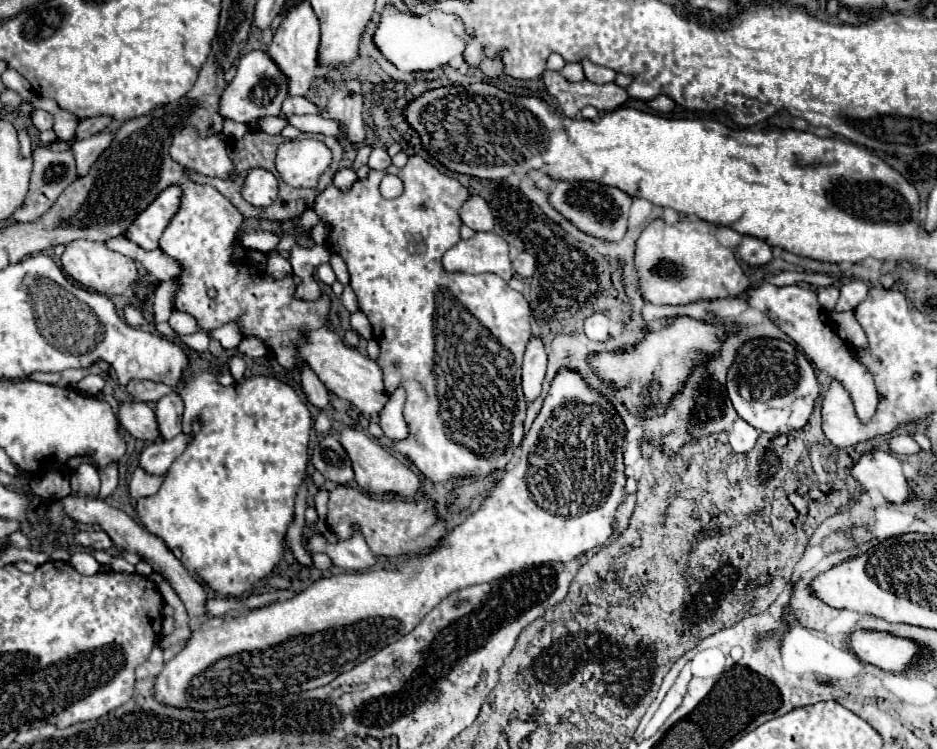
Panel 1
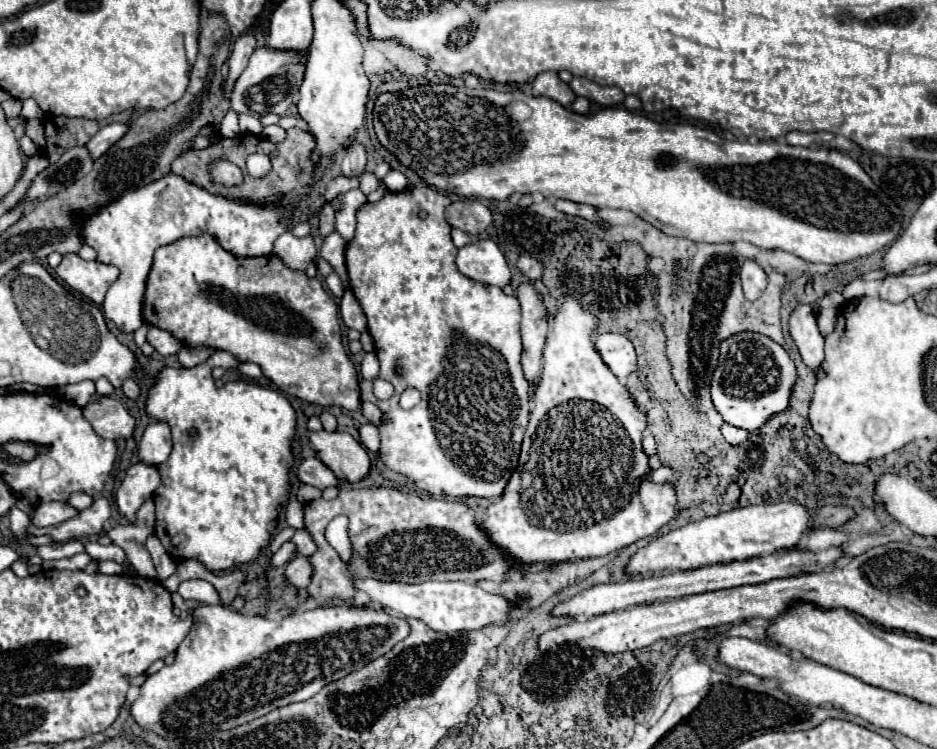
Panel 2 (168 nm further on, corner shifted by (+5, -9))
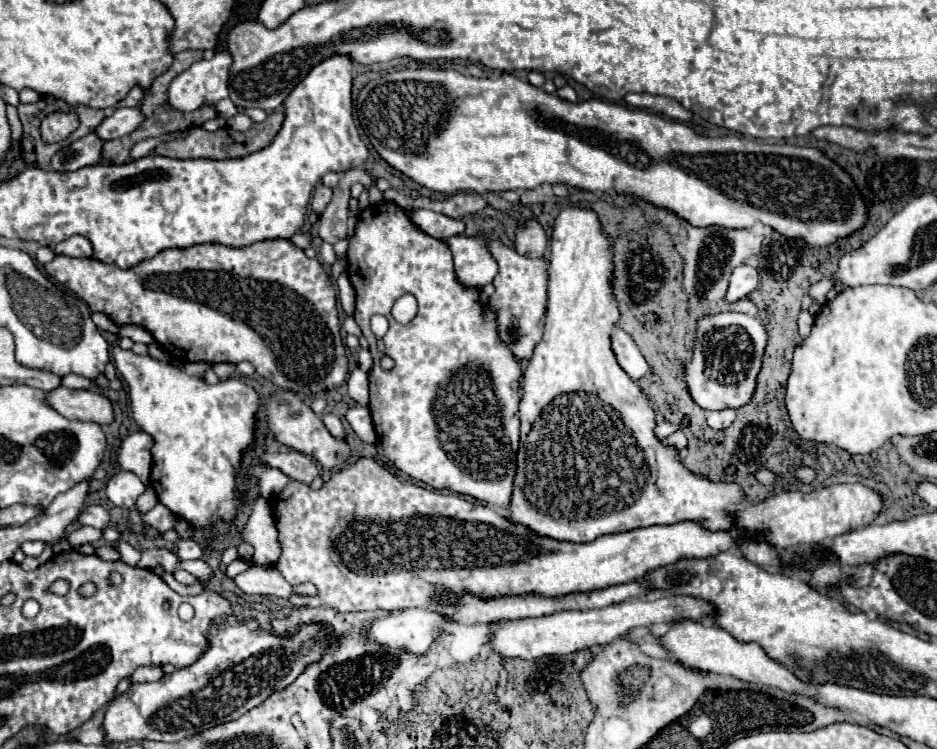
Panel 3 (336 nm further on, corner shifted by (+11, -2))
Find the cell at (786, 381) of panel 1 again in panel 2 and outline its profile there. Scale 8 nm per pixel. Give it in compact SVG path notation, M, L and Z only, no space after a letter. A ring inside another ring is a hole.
M738 332L720 344L718 368L710 382L710 394L712 404L724 422L752 432L770 416L788 408L794 384L796 366L778 342L758 332Z

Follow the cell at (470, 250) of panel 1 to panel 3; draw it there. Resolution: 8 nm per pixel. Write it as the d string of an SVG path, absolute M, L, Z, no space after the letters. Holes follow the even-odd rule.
M484 233L478 235L454 235L448 237L446 243L454 255L454 269L464 285L472 285L482 289L492 283L498 273L498 263L488 251L488 237Z

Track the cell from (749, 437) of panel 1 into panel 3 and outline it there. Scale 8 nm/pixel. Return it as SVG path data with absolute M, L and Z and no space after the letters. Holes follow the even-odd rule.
M722 409L722 411L712 411L708 413L708 425L712 429L728 429L736 419L734 409Z

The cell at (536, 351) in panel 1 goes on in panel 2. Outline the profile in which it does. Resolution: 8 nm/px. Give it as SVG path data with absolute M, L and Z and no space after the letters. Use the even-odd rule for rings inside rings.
M532 280L516 288L516 298L522 306L522 320L520 320L520 336L524 344L522 368L528 382L534 382L534 378L542 370L542 350L548 334L548 314L542 296Z

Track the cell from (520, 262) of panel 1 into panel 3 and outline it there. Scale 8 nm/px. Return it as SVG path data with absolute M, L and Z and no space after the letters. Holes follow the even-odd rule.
M528 221L528 223L520 225L518 231L516 231L514 247L520 255L532 257L532 259L542 257L546 247L548 247L548 239L546 239L546 233L540 227L540 223L538 221Z

